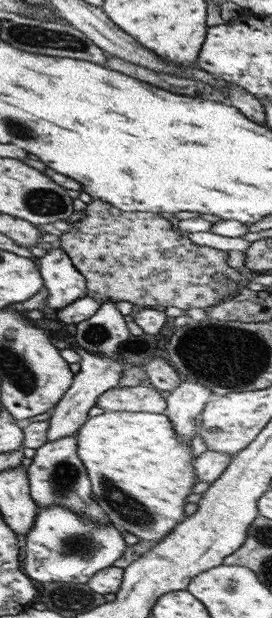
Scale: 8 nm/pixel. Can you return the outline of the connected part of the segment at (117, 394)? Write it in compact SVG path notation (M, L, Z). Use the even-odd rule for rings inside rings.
M145 386L113 387L100 397L96 406L105 411L151 412L165 414L166 400L155 389Z

